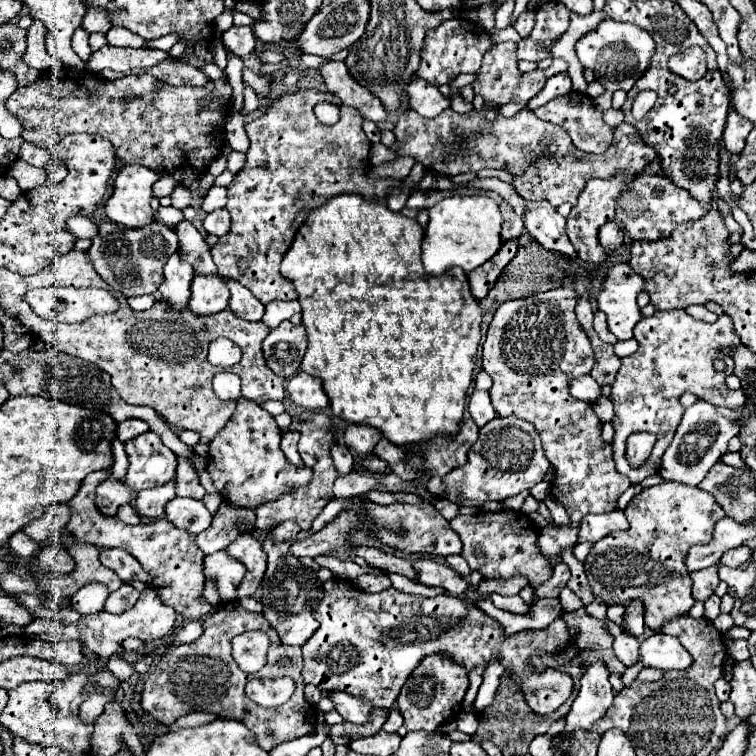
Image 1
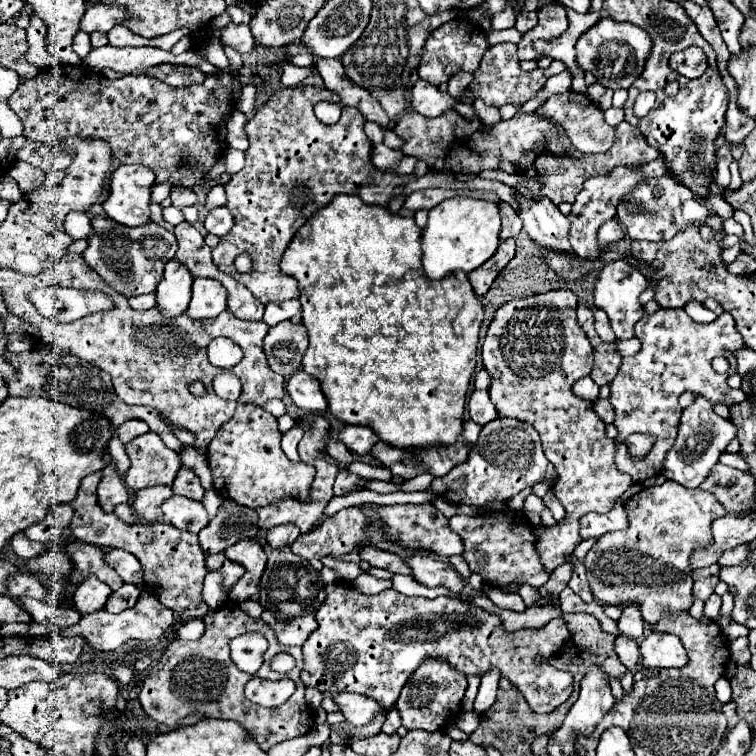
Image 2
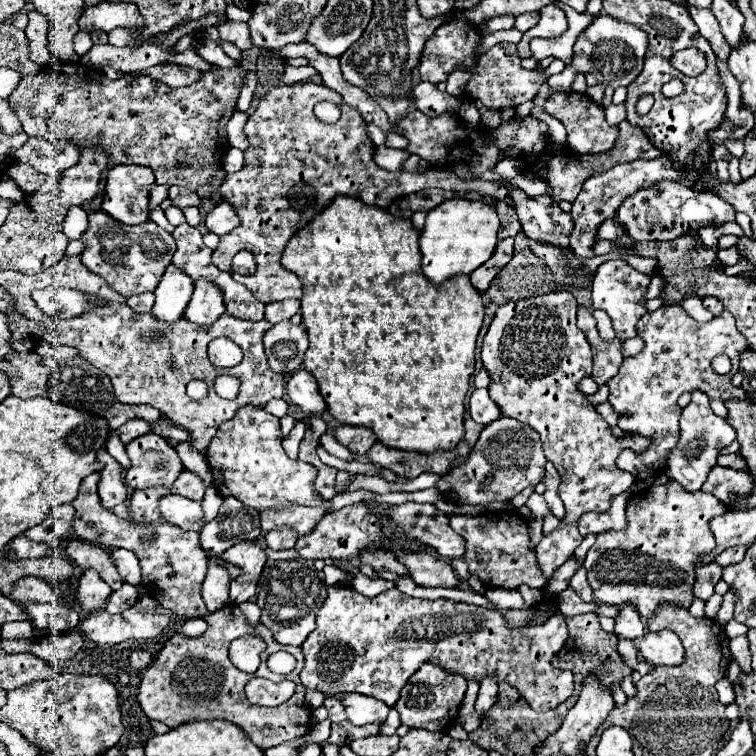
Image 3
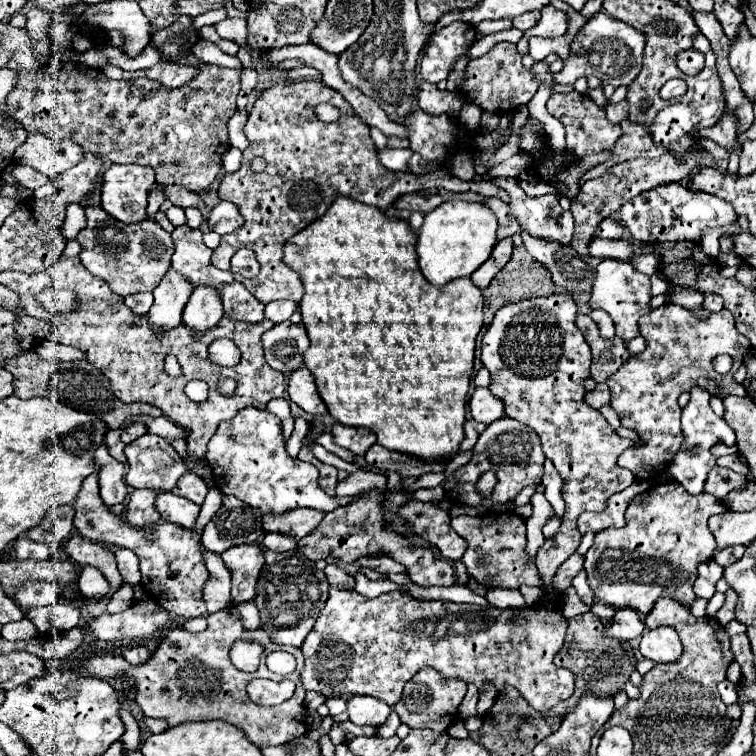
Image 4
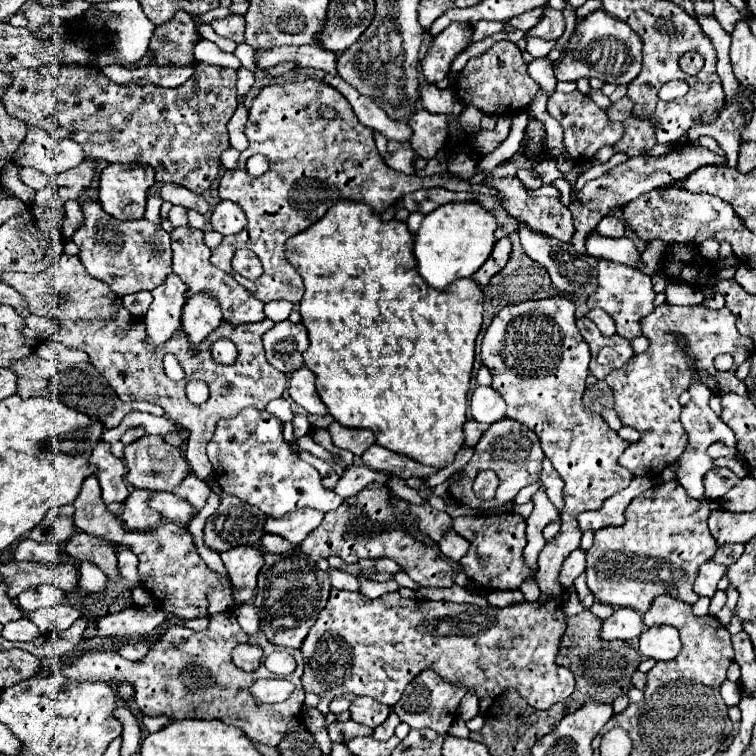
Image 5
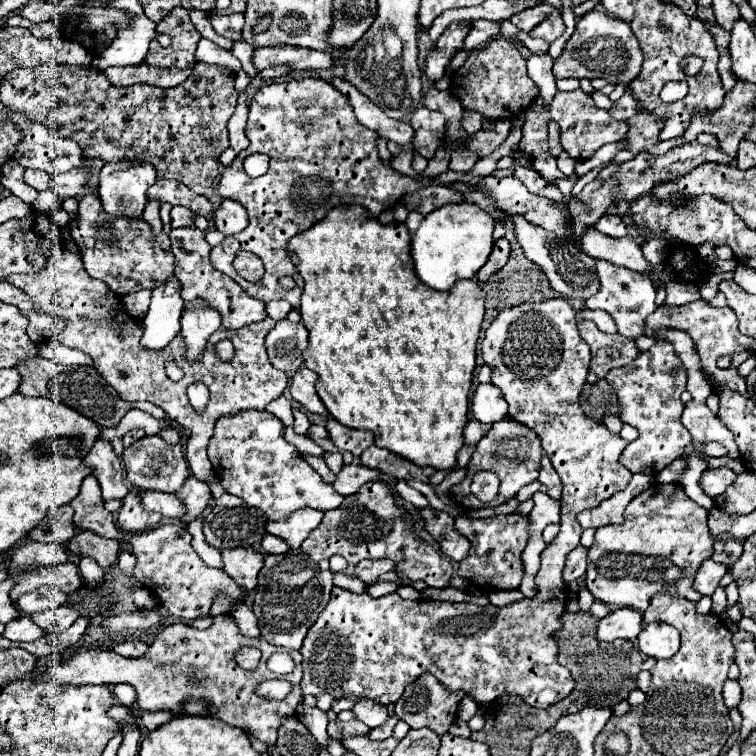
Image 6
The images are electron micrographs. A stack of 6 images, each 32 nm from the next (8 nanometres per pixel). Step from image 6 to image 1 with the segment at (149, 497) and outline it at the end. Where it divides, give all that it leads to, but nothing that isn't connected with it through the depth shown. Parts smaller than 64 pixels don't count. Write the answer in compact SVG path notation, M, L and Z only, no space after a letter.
M194 498L170 500L166 506L166 518L190 534L204 532L212 524L212 514L204 506L204 502Z

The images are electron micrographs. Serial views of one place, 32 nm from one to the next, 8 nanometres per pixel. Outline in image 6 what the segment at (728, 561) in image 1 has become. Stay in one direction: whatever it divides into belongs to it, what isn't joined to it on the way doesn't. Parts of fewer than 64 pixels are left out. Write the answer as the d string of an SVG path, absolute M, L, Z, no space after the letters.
M716 538L714 556L712 556L714 562L732 566L740 558L740 554L742 554L742 544L738 540L720 540L720 538Z

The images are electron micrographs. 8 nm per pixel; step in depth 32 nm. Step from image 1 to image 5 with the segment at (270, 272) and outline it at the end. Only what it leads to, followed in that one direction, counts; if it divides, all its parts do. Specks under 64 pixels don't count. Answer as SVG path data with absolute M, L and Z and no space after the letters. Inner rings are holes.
M314 78L262 88L250 108L244 132L250 146L242 152L238 168L222 176L218 192L222 200L232 200L242 208L248 224L238 234L224 236L220 246L212 250L210 262L224 272L232 272L230 260L234 252L240 248L252 250L262 262L262 276L256 280L244 280L242 276L234 274L234 278L264 304L272 300L290 300L294 306L300 304L304 294L302 278L284 260L284 242L320 220L326 210L338 202L338 198L368 204L374 208L374 212L382 214L404 194L420 188L448 188L452 192L480 192L488 196L496 194L496 190L488 184L484 186L484 182L472 184L448 176L448 172L434 174L432 184L422 184L420 176L406 176L388 168L376 150L372 130L358 122L352 106L340 92ZM322 104L336 108L338 116L334 120L320 118L318 108ZM254 154L268 158L270 166L262 176L250 176L246 172L246 156Z

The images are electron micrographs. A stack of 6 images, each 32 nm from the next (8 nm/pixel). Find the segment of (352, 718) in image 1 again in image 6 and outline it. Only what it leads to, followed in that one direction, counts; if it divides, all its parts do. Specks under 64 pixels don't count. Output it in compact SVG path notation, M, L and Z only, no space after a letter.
M360 698L356 700L354 708L352 708L356 720L364 722L368 728L376 728L376 726L382 726L388 718L388 710L386 706L378 704L376 700L370 700L370 698Z

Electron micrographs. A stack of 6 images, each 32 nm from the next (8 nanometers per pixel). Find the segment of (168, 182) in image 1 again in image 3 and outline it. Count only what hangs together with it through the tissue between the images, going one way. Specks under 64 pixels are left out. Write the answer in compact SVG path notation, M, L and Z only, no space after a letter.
M158 184L152 186L152 190L150 190L150 208L162 204L168 198L168 188L170 188L168 184L166 186L158 186Z

